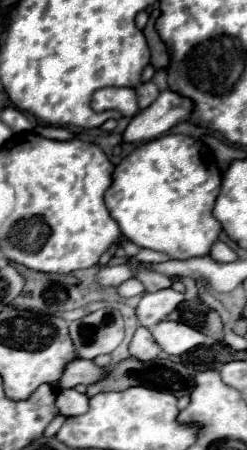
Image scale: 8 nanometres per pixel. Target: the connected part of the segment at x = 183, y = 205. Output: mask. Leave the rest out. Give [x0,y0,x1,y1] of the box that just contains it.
[105,135,221,259]

